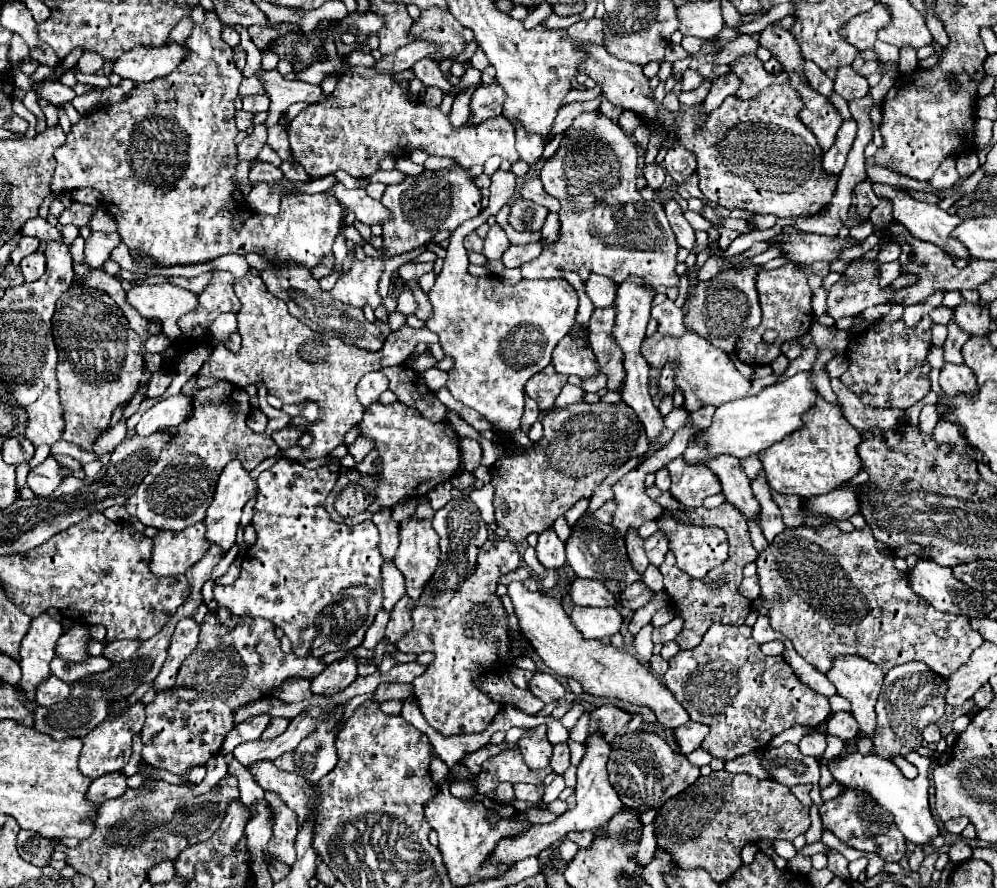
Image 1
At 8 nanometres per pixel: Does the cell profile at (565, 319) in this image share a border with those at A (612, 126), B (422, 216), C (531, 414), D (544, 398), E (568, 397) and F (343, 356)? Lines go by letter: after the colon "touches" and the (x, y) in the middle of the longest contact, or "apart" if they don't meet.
A: touches (542, 278)
B: touches (467, 220)
C: touches (523, 411)
D: touches (532, 376)
E: apart
F: touches (432, 332)

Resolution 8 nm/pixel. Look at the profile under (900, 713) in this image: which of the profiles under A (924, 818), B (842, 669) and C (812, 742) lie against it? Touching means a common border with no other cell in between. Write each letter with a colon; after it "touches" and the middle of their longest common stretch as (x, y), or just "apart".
A: touches (880, 756)
B: touches (875, 706)
C: apart

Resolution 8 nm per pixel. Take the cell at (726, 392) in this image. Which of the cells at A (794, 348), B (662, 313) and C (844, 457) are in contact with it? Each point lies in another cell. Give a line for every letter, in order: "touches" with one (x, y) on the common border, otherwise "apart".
A: apart
B: touches (671, 335)
C: apart

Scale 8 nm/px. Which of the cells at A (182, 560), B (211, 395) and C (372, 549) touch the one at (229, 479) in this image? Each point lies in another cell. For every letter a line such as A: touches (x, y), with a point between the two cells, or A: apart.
A: touches (204, 534)
B: touches (218, 477)
C: touches (256, 486)

